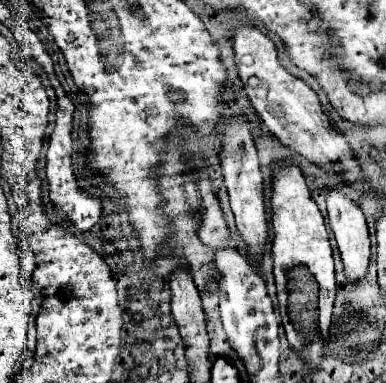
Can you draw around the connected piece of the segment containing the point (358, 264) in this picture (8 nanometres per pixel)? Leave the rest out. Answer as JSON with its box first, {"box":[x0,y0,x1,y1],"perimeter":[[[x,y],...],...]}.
{"box":[327,187,369,279],"perimeter":[[[337,187],[327,191],[327,215],[345,265],[347,279],[361,279],[369,265],[369,231],[363,211]]]}

